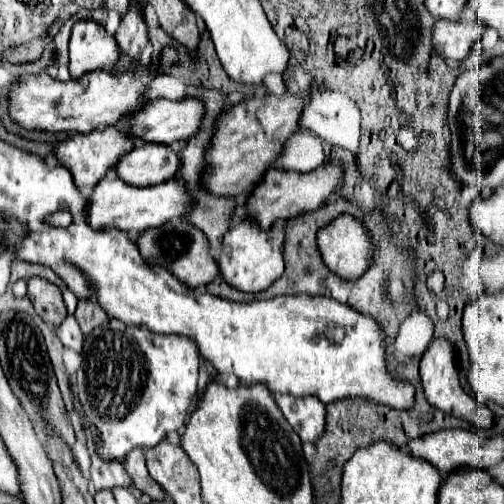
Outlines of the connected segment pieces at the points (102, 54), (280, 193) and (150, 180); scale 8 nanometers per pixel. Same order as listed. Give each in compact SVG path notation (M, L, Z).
M78 20L70 34L70 76L80 78L88 70L110 70L120 58L120 46L106 28L92 20Z
M326 160L324 164L320 164L316 170L308 172L308 174L272 168L272 170L268 170L268 174L260 182L260 186L252 192L246 212L252 218L256 218L256 222L266 230L268 226L272 226L274 220L280 220L280 218L288 220L288 218L296 218L300 214L318 210L328 198L332 198L336 194L336 190L342 186L342 182L344 182L344 166L338 160Z
M144 142L116 164L118 176L134 186L154 186L174 178L180 170L180 154L166 144Z

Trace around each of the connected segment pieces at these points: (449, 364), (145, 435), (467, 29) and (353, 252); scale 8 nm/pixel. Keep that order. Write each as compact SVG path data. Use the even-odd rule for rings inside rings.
M434 338L432 340L432 344L428 346L428 350L424 352L424 356L420 360L420 378L422 378L426 398L432 406L440 408L446 414L472 420L478 428L490 428L492 426L494 414L460 386L460 376L458 376L456 360L454 360L454 348L452 348L450 340L446 340L446 338Z
M108 320L86 336L84 362L78 370L76 394L82 402L84 416L92 422L102 438L98 454L106 460L124 460L132 448L156 446L166 432L180 430L188 418L192 396L196 396L200 352L192 338L180 334L154 334L148 328L128 326L120 320Z
M438 20L434 46L448 62L460 62L470 56L472 46L482 38L486 26L472 20Z
M340 214L330 224L320 228L318 236L316 236L316 242L318 242L320 256L322 256L324 264L328 266L328 270L332 270L334 274L338 274L344 280L360 278L364 274L364 270L368 270L370 264L374 262L376 246L372 242L372 234L364 226L362 220L358 220L358 218L350 216L350 214Z

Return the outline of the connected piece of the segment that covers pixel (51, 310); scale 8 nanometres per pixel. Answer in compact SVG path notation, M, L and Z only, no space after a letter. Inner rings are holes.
M34 276L28 280L28 298L32 300L38 316L52 328L60 326L68 316L60 288L44 278Z

